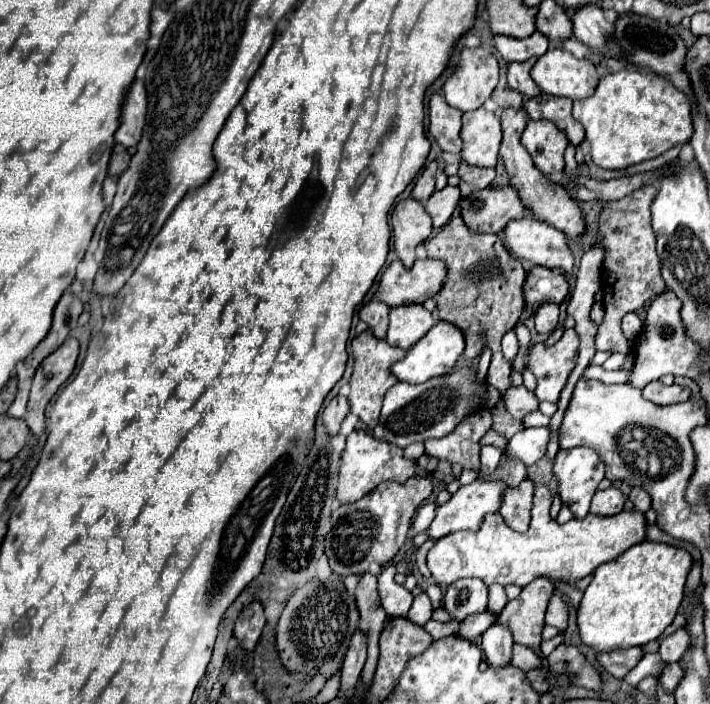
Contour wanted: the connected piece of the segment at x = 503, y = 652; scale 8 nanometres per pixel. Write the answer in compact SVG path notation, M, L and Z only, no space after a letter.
M494 623L490 629L484 631L482 635L482 651L484 657L490 665L490 669L500 669L506 667L512 659L512 635L506 627Z

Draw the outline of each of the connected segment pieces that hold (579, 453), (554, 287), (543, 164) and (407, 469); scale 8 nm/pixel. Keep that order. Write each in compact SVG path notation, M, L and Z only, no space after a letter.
M590 447L560 449L554 463L554 477L558 483L558 493L560 493L562 503L570 507L574 517L582 519L590 509L590 501L592 501L592 495L596 493L598 483L604 479L604 463L598 457L598 453Z
M534 267L524 283L524 299L526 307L536 311L542 303L562 303L568 295L570 287L566 277L560 271Z
M528 121L522 133L522 145L530 153L534 165L550 175L564 171L564 151L568 147L566 135L550 121Z
M352 431L346 437L346 449L342 453L342 465L340 465L340 481L336 489L336 497L340 503L354 503L362 499L366 493L370 493L374 487L378 487L382 481L398 481L404 483L416 473L416 463L406 459L402 455L402 449L396 445L390 445L386 441L374 439L366 431Z

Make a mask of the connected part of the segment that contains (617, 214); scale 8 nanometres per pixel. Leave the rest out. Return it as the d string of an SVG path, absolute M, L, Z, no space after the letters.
M646 185L646 187L640 187L640 189L632 191L630 195L622 197L618 201L607 203L600 213L596 245L602 244L606 249L606 255L604 255L606 273L602 277L606 317L604 317L604 321L596 333L596 349L598 351L626 353L628 351L628 339L622 339L622 329L620 329L622 317L630 311L638 311L638 309L646 307L652 301L652 297L660 295L666 287L664 279L660 275L660 259L658 259L656 252L656 235L654 235L652 225L650 225L650 205L654 201L654 195L656 195L656 189L652 185Z

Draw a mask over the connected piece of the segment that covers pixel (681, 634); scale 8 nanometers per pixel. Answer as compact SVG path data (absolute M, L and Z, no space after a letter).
M678 629L676 633L672 633L670 637L660 641L658 653L660 653L664 663L676 663L686 653L688 643L690 643L690 633L686 629Z

